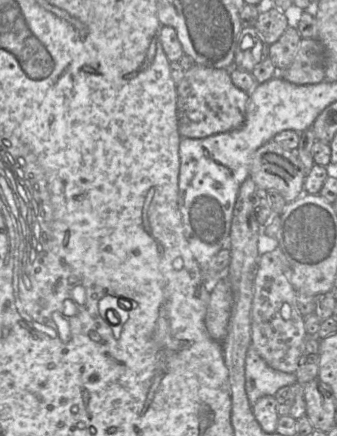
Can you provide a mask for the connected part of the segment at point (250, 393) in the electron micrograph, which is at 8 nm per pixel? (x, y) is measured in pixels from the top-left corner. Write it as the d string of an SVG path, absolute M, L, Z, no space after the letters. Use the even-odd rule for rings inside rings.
M250 346L245 358L245 391L251 407L263 396L274 396L284 386L297 383L295 373L275 370Z

